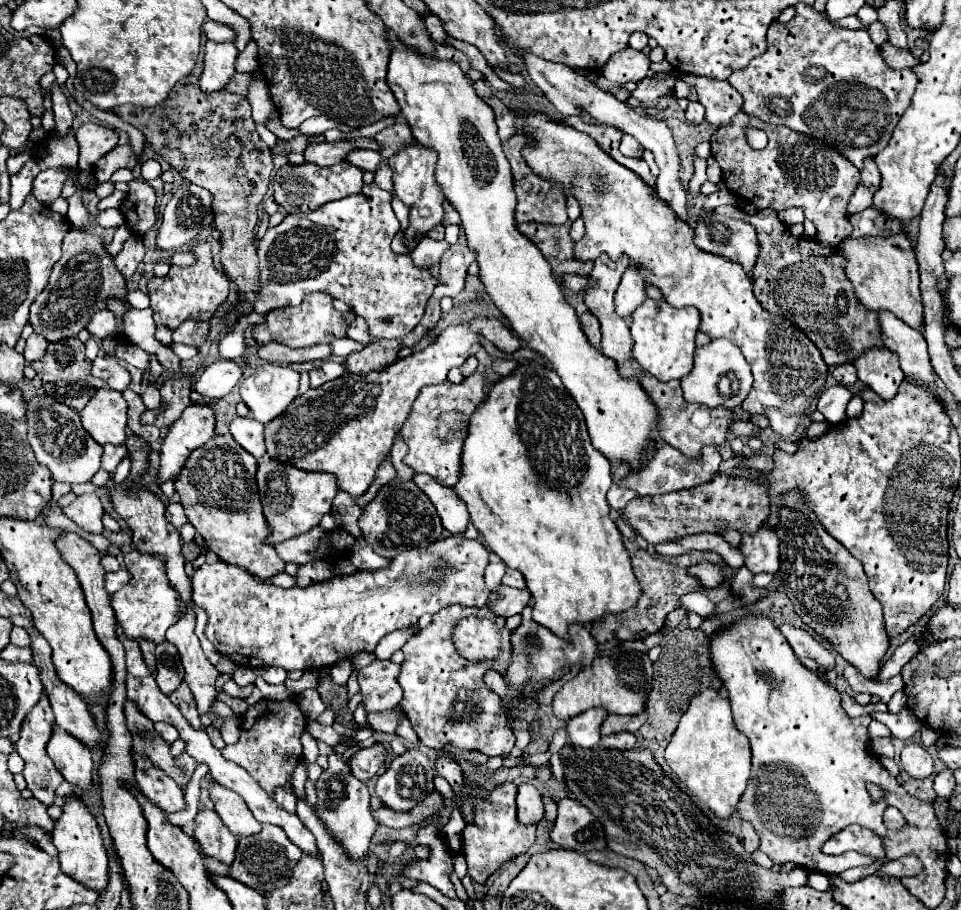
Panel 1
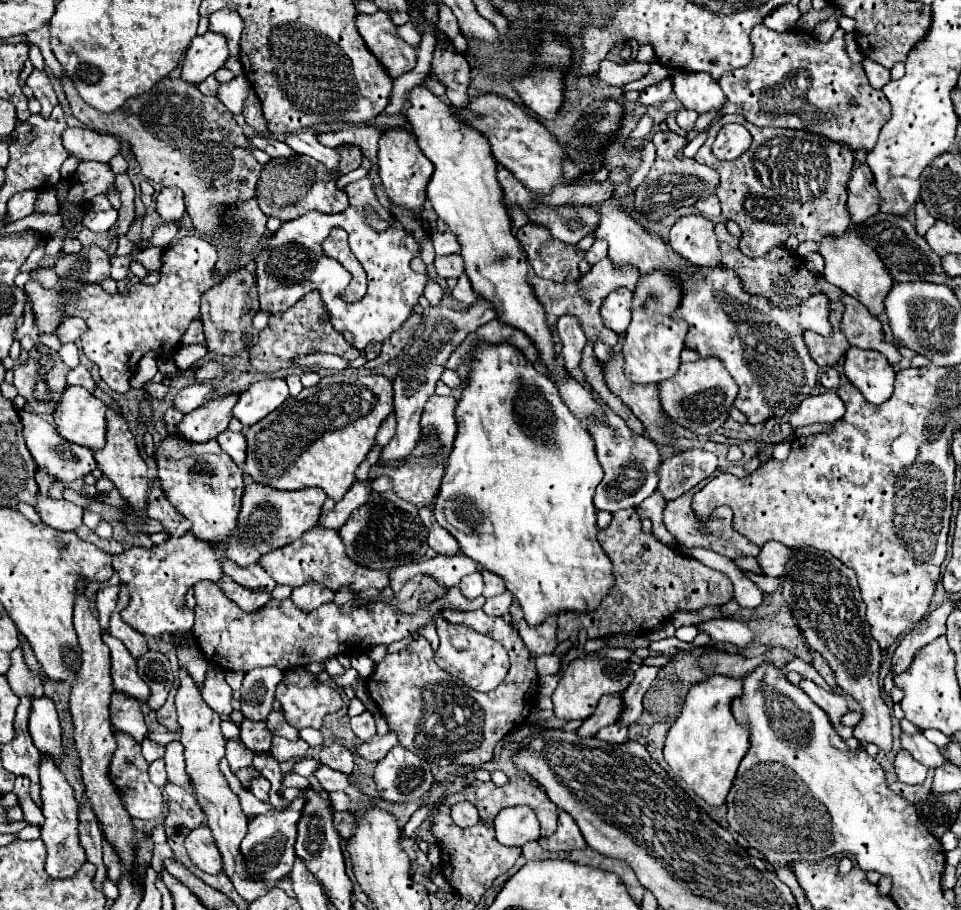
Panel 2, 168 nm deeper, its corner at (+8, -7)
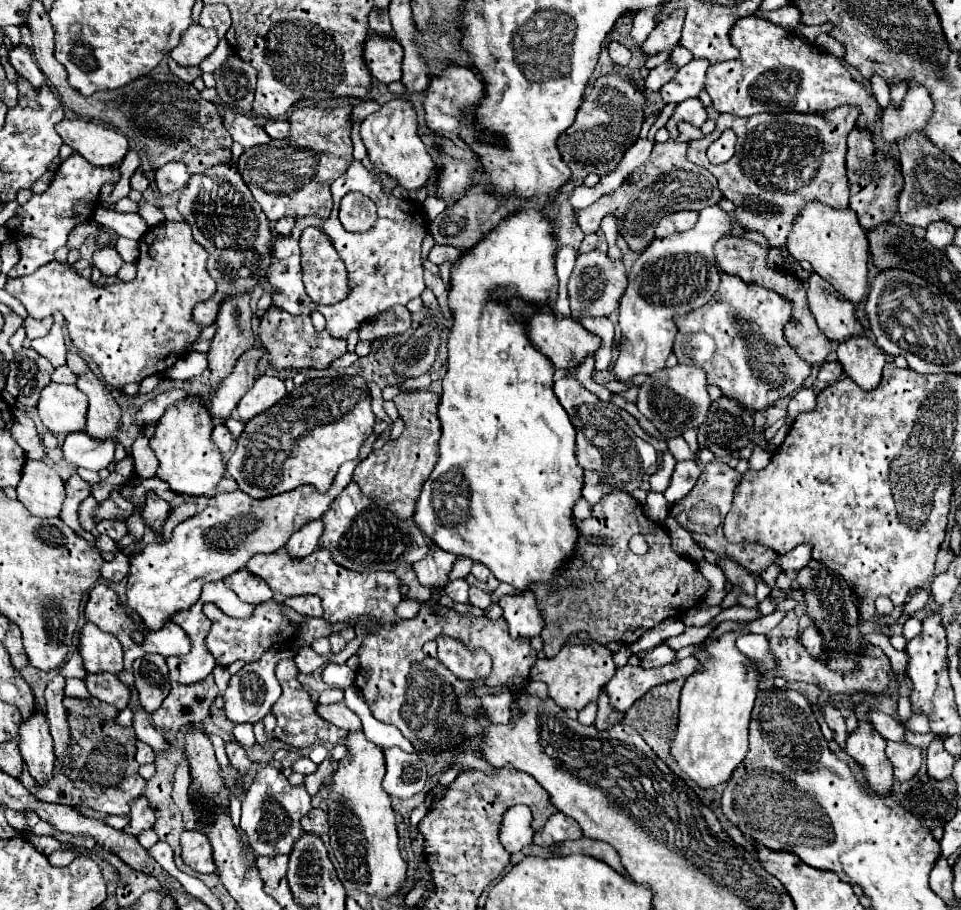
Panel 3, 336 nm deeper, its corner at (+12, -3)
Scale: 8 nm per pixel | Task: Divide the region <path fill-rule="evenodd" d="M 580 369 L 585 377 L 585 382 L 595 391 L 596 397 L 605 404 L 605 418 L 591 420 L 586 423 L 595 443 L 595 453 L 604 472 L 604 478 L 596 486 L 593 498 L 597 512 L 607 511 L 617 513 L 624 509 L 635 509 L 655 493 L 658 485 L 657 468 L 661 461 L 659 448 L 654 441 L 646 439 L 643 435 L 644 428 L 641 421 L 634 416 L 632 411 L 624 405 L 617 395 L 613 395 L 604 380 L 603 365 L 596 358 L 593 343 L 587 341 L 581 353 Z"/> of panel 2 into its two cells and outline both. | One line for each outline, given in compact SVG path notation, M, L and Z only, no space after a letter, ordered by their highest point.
M587 341L584 349L581 353L580 369L585 377L585 382L589 384L590 388L595 391L596 397L609 407L611 411L614 411L616 415L619 415L621 419L624 419L627 427L636 433L636 435L643 435L644 428L641 421L634 416L632 411L628 410L628 407L624 405L621 399L617 395L613 395L606 386L604 380L603 365L600 365L600 360L596 358L593 349L593 343Z
M605 406L603 420L591 420L586 423L595 443L595 453L604 472L604 478L596 486L593 498L597 512L607 511L617 513L624 509L635 509L655 493L658 485L657 468L661 461L659 448L654 441L646 439L644 435L636 435L627 427L624 419Z

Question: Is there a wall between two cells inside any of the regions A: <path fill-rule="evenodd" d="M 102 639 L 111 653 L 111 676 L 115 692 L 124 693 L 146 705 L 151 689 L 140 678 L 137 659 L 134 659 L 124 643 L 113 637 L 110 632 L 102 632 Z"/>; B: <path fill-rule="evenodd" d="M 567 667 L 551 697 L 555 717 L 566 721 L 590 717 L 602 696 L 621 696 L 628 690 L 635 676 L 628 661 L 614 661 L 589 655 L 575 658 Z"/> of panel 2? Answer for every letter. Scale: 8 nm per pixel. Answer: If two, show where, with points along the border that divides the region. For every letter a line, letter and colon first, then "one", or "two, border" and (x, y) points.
A: one
B: one

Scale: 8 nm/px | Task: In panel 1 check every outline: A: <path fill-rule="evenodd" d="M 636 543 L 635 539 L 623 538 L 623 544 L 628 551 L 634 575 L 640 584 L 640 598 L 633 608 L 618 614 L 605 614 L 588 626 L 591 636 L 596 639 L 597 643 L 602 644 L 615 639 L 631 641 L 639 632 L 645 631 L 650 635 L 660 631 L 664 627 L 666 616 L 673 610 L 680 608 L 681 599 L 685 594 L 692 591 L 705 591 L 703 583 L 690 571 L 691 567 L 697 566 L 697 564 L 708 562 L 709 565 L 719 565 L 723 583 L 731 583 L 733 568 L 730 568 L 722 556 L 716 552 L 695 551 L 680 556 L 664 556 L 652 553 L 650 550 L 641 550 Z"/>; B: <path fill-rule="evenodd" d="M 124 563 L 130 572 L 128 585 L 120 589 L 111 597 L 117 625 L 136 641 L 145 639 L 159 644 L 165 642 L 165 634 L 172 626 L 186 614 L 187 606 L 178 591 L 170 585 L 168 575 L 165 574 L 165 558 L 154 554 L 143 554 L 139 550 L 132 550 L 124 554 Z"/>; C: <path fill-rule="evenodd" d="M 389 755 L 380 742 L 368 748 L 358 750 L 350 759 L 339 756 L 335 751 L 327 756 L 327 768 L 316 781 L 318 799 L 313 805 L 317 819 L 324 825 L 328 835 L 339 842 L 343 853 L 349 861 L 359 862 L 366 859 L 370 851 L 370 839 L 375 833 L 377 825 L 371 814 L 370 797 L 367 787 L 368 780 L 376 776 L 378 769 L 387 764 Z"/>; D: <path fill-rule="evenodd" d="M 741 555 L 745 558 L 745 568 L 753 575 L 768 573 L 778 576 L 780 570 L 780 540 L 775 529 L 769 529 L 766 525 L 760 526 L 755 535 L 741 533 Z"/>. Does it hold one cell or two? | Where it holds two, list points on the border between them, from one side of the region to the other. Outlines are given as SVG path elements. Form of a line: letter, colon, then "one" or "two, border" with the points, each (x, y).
A: one
B: one
C: two, border (347, 760), (350, 772), (365, 782)
D: one

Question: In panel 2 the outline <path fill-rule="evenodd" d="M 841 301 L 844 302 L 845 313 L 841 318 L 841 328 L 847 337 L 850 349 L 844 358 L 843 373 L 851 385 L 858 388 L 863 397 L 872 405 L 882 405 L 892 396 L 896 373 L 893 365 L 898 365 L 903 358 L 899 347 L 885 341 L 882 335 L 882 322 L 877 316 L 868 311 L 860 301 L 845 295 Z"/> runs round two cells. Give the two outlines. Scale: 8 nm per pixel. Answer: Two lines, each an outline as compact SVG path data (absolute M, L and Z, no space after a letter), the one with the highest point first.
M845 295L841 301L845 306L845 313L841 318L841 328L849 345L882 353L889 363L898 365L903 356L900 355L899 347L885 341L880 319L868 311L860 301L854 300L849 295Z
M850 346L843 373L872 405L882 405L892 396L896 373L885 355Z

